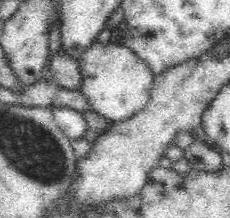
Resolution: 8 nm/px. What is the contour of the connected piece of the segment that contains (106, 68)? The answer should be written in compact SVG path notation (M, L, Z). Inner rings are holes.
M94 43L78 60L82 73L81 92L89 99L92 110L114 123L127 120L148 103L155 74L132 49L123 44Z

